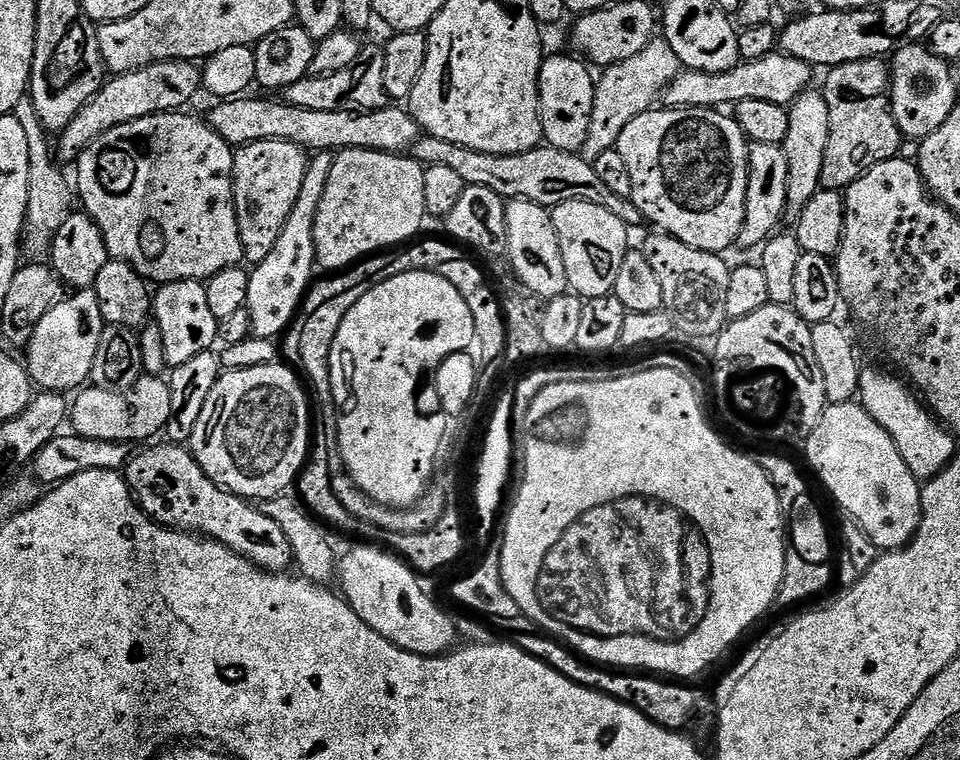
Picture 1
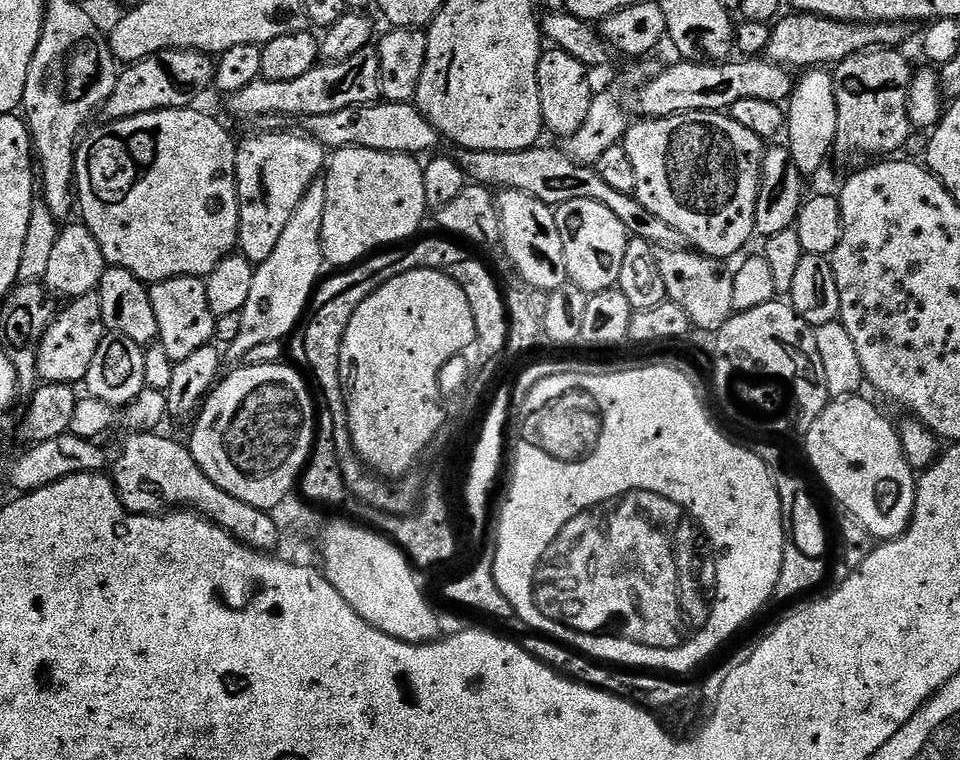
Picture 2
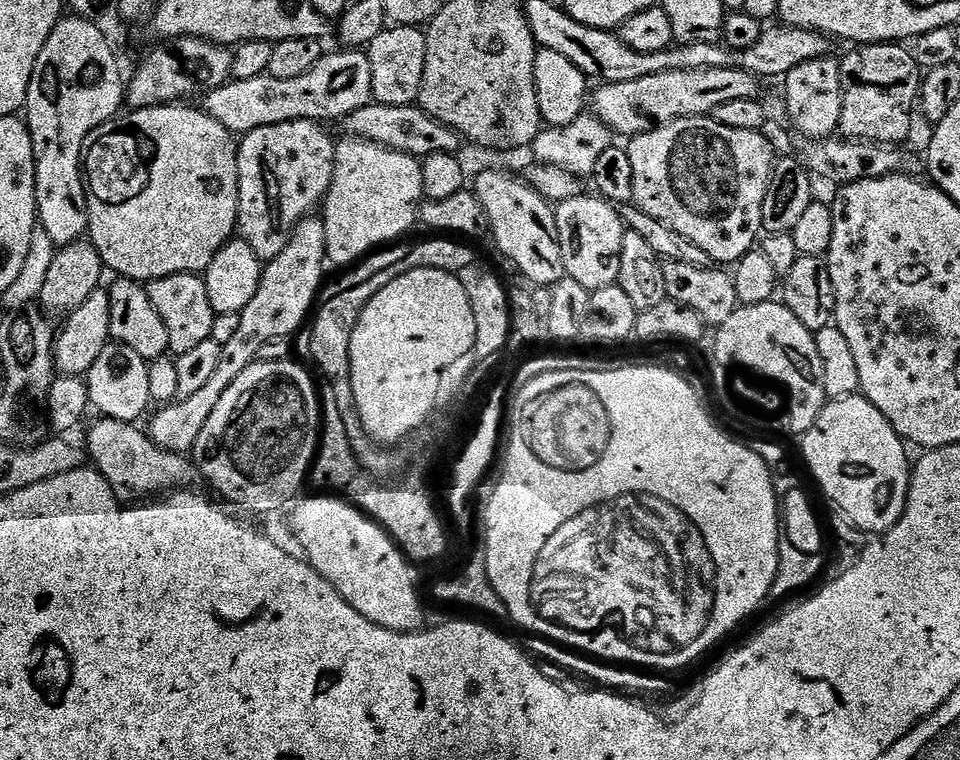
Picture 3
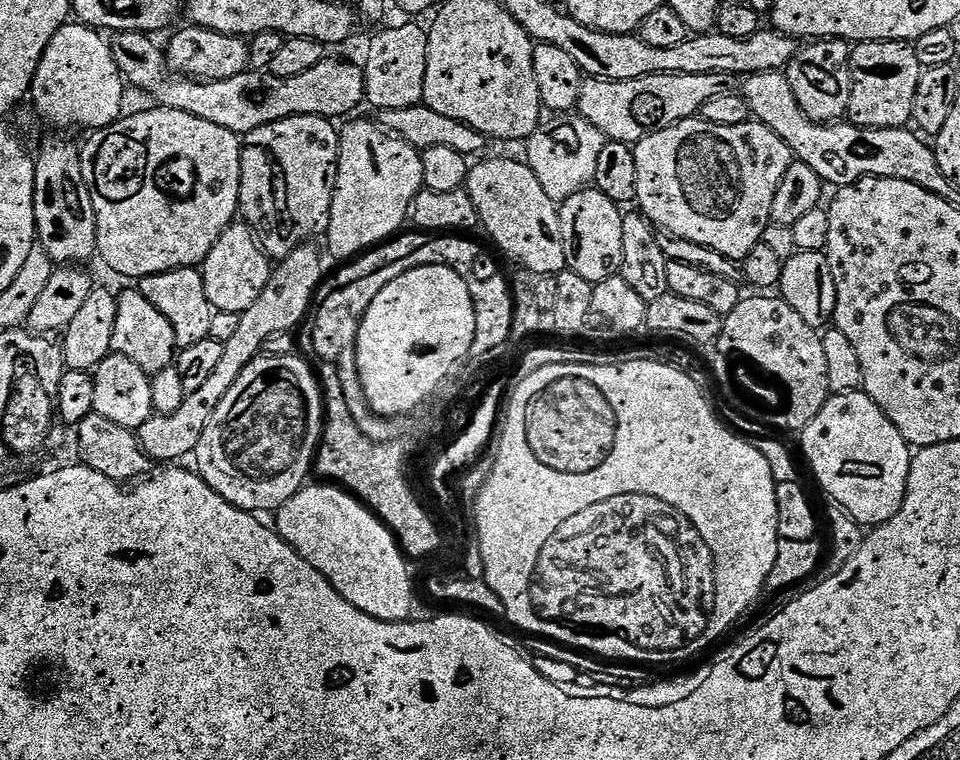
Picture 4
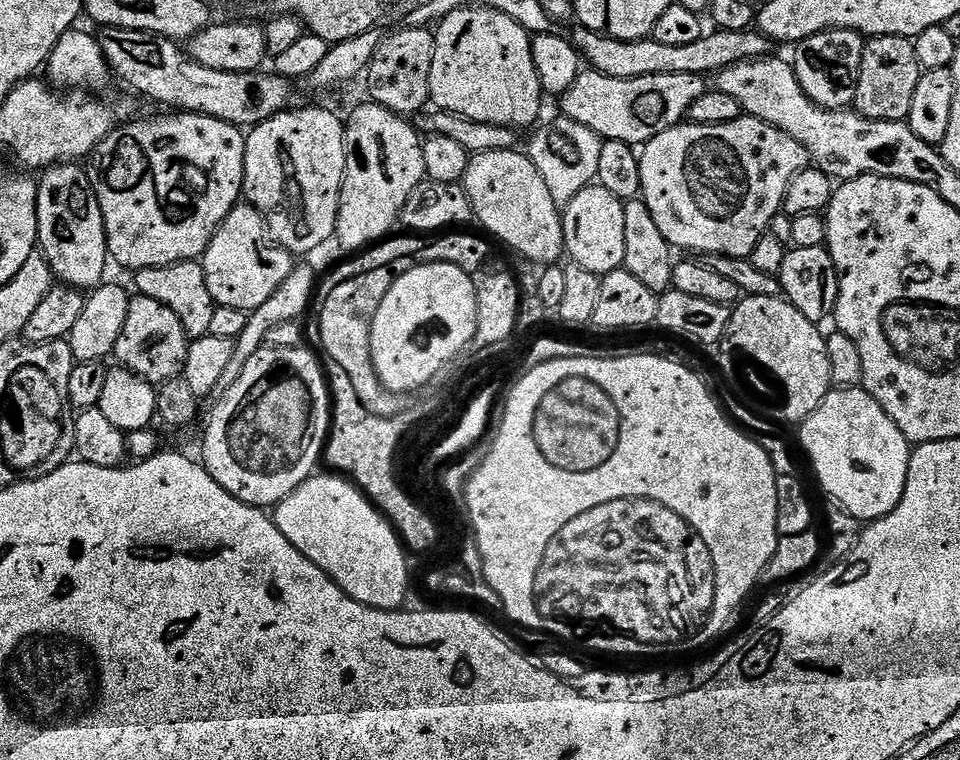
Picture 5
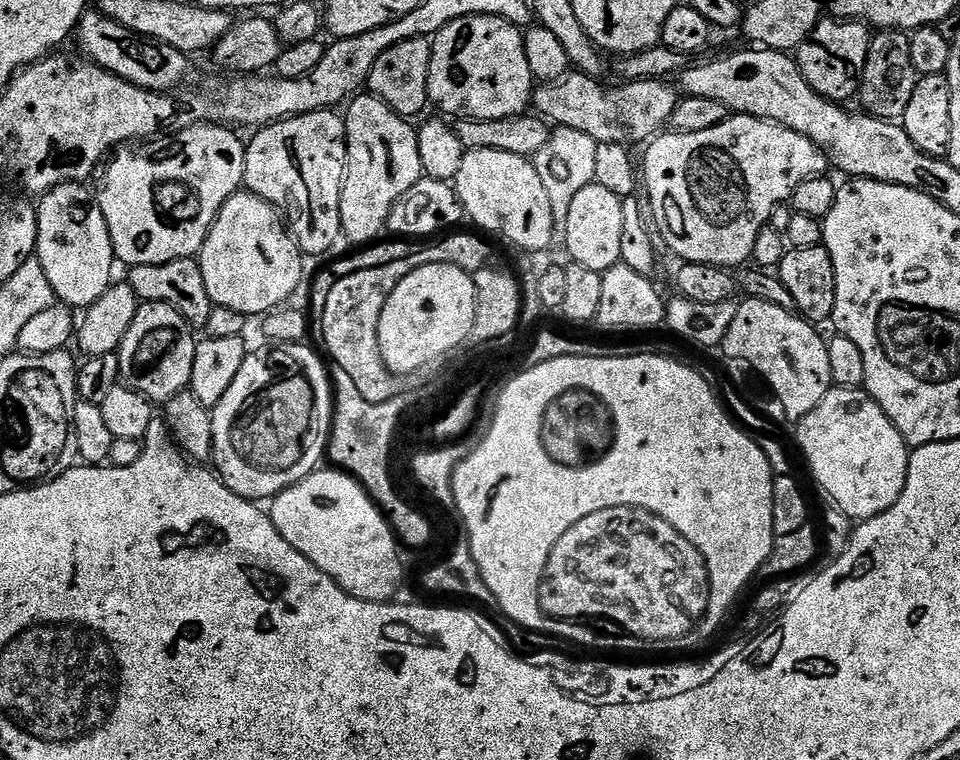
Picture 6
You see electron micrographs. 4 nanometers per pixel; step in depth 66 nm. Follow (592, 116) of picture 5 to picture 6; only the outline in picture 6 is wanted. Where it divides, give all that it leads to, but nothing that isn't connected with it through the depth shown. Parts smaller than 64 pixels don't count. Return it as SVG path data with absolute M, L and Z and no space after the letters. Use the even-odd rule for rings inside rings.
M577 70L557 84L545 83L535 89L535 111L553 125L570 130L582 130L598 142L619 144L622 140L620 128L636 140L647 141L655 137L671 121L678 103L677 89L672 89L668 85L671 83L663 79L624 82L621 83L620 89L607 88L606 85L599 83L602 82L597 77L588 76Z

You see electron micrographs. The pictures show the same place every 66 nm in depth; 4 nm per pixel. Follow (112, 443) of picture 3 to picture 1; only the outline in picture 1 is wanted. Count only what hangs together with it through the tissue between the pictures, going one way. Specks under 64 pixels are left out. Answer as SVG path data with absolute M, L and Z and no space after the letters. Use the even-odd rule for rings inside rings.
M163 443L153 448L141 447L144 449L127 461L122 472L136 503L145 514L173 530L191 530L207 539L218 540L266 572L284 572L293 567L292 543L278 522L267 517L255 503L208 479L187 447Z

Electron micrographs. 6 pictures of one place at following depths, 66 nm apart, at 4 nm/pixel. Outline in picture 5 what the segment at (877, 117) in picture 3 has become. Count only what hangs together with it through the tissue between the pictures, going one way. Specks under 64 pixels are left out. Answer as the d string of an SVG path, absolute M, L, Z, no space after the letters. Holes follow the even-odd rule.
M874 36L864 45L862 66L858 74L855 111L868 120L907 121L914 86L918 86L922 69L916 57L916 45L906 36Z

